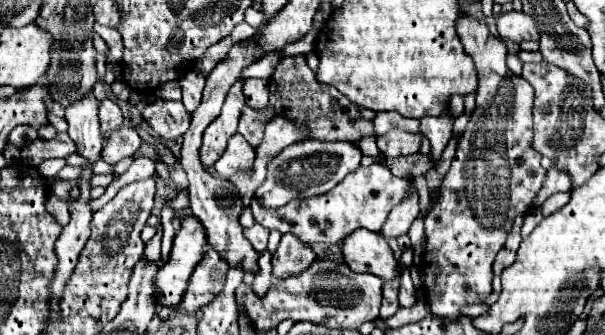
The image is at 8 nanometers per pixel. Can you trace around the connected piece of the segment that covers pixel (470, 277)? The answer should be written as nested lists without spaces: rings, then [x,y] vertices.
[[[463,16],[457,22],[457,34],[465,52],[473,58],[479,90],[477,90],[477,108],[471,114],[471,120],[465,132],[459,138],[455,158],[451,168],[441,184],[441,196],[433,210],[425,218],[427,246],[423,254],[421,278],[427,288],[427,302],[433,316],[441,318],[463,318],[461,308],[465,304],[483,304],[491,294],[493,280],[493,258],[501,250],[507,238],[507,226],[513,226],[517,216],[525,216],[533,208],[539,188],[545,182],[545,170],[539,160],[541,154],[533,150],[533,88],[525,78],[515,76],[507,68],[507,48],[505,42],[495,38],[485,24],[477,22],[471,16]]]

